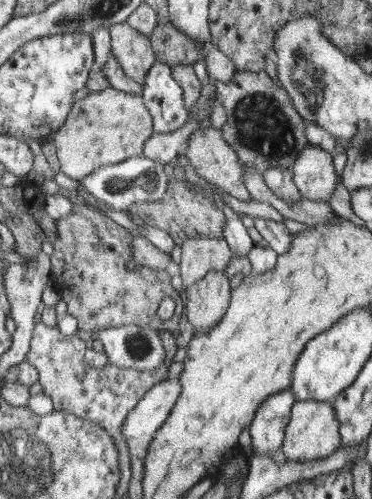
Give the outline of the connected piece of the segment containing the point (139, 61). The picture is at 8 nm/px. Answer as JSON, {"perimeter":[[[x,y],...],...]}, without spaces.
{"perimeter":[[[125,21],[109,26],[109,30],[109,53],[120,64],[124,75],[142,86],[145,73],[156,61],[148,36],[138,33]]]}

